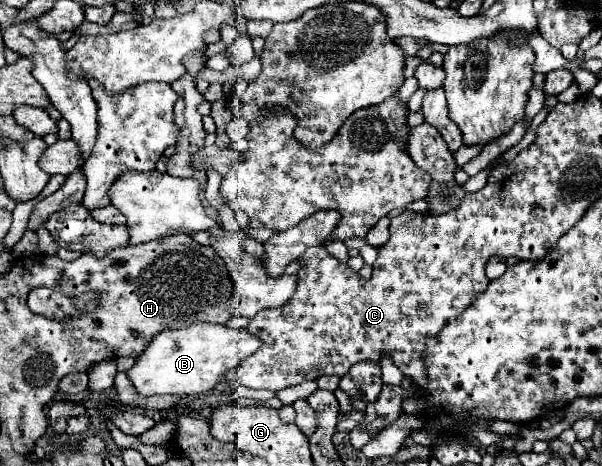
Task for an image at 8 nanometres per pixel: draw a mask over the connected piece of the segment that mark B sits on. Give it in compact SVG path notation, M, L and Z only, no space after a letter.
M193 323L185 329L167 329L149 343L137 363L127 371L141 395L203 395L221 383L227 371L261 347L261 339L247 329L231 329L219 323Z

